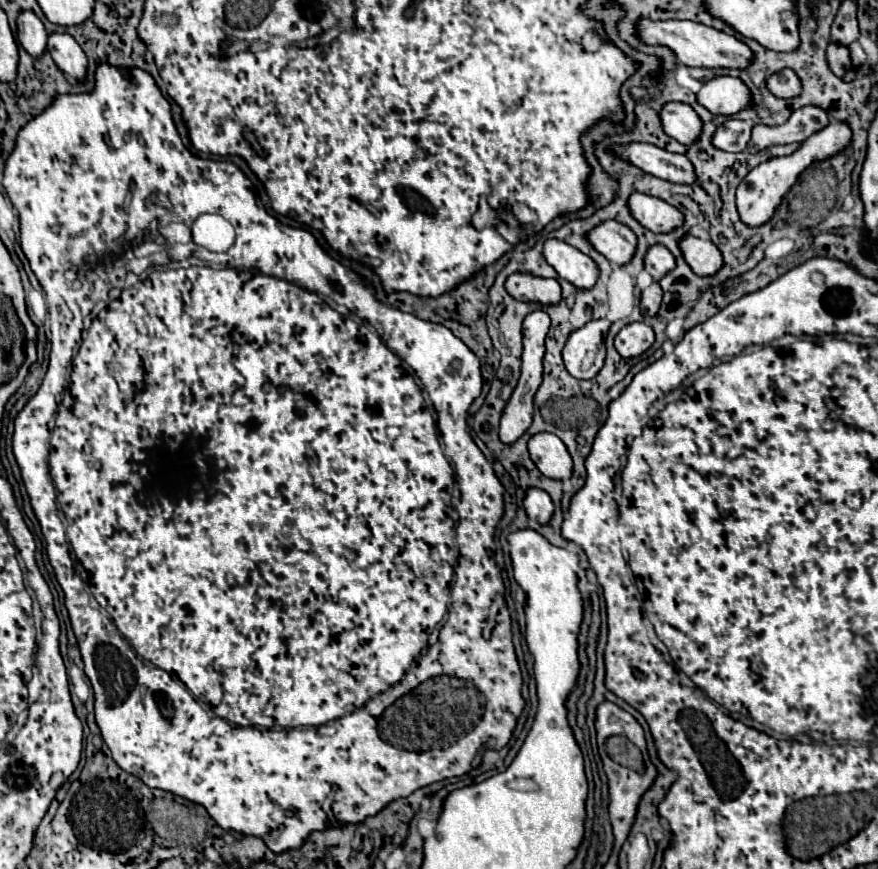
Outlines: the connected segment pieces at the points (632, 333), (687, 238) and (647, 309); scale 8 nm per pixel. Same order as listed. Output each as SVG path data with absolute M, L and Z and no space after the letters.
M629 323L615 337L615 349L621 357L637 357L655 341L653 329L647 323Z
M689 231L679 239L679 247L687 265L697 275L713 275L721 269L721 251L709 239L701 239Z
M653 283L641 293L641 303L639 303L641 315L645 319L651 319L657 313L659 305L661 305L661 287L659 287L659 283Z

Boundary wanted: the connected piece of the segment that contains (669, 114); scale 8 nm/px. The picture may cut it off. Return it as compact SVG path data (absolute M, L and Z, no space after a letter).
M669 101L661 107L659 119L663 125L663 131L677 139L683 145L689 145L697 141L697 135L701 131L701 119L697 119L697 113L687 103Z

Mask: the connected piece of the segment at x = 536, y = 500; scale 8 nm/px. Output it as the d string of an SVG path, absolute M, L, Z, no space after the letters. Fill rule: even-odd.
M537 487L527 489L525 499L523 499L523 507L525 507L527 517L531 521L541 523L541 525L545 525L549 521L549 517L553 515L553 501L551 501L551 497L543 489L537 489Z

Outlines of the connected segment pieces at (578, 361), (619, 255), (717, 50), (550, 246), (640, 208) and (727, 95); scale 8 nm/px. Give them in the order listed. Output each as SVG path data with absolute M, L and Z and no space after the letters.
M589 321L581 329L575 329L563 347L565 369L575 379L591 379L603 367L605 343L603 335L609 329L609 321Z
M603 221L587 231L585 237L603 257L617 265L627 263L637 247L635 233L617 221Z
M637 19L635 21L635 35L645 45L663 45L669 47L677 61L687 67L729 67L729 69L741 69L749 65L751 51L745 43L735 39L733 35L725 35L713 27L705 27L701 23L693 21L651 21L651 19Z
M547 239L543 243L543 257L561 279L567 279L579 289L589 289L597 281L597 265L593 259L565 241Z
M639 191L629 195L627 207L631 215L653 233L667 233L683 223L681 211L677 211L673 205Z
M719 75L703 79L703 87L697 93L697 103L715 115L735 115L751 105L751 93L741 79Z

